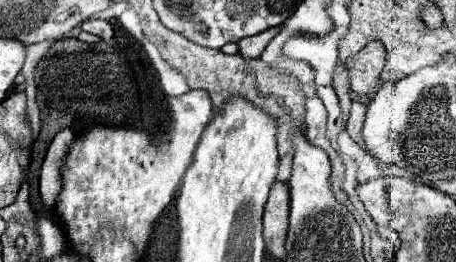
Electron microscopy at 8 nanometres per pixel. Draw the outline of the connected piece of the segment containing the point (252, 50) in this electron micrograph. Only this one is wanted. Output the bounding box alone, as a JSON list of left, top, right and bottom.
[238,26,280,58]

